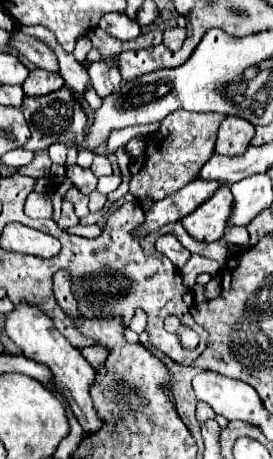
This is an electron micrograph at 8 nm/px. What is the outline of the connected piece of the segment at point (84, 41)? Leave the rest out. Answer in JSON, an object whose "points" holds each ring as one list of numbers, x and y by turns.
{"points":[[85,36,77,41,75,49,73,51,73,55,78,62,83,62,92,47,92,42,87,36]]}

